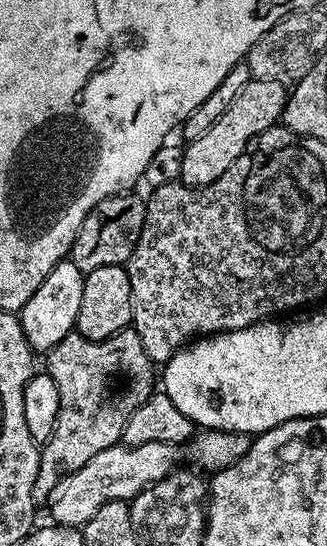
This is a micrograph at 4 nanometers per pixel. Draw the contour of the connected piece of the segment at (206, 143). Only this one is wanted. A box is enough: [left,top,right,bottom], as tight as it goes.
[179,78,289,186]

